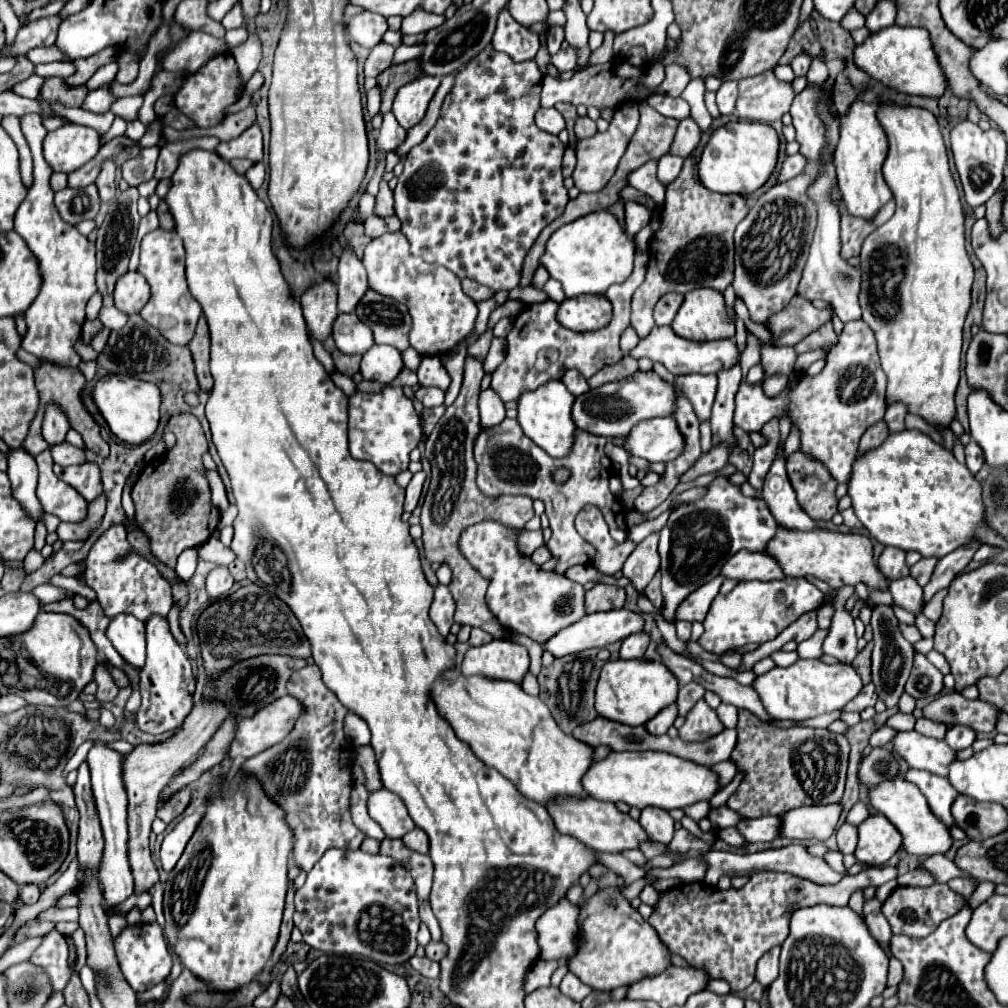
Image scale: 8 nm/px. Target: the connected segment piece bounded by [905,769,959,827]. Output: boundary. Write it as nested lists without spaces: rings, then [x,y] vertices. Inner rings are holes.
[[[909,769],[905,773],[905,779],[915,783],[921,789],[929,807],[941,819],[943,825],[951,827],[955,823],[953,815],[951,815],[951,805],[959,797],[959,793],[949,785],[949,781],[945,777],[925,773],[925,771],[917,771],[917,769]]]

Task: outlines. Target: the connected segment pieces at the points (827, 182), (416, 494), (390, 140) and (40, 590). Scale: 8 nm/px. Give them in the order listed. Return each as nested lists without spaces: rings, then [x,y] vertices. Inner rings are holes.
[[[827,79],[821,85],[807,85],[807,87],[817,87],[821,91],[821,97],[817,101],[817,113],[825,125],[825,147],[821,151],[821,167],[819,167],[819,175],[815,177],[815,181],[809,185],[807,195],[809,199],[817,205],[817,227],[815,227],[815,235],[809,247],[809,257],[803,269],[803,277],[799,281],[797,287],[797,295],[809,301],[815,299],[823,299],[827,301],[835,315],[847,323],[847,321],[857,321],[861,319],[861,305],[859,305],[859,289],[861,289],[861,271],[853,265],[849,265],[843,257],[841,257],[841,241],[839,241],[839,207],[835,205],[831,193],[837,187],[837,173],[835,173],[835,163],[833,163],[833,155],[835,155],[835,147],[841,135],[841,115],[835,111],[833,107],[833,81]]]
[[[419,471],[413,475],[413,479],[409,481],[407,489],[405,489],[405,511],[411,513],[417,503],[419,503],[419,497],[421,497],[421,489],[423,489],[423,481],[425,481],[425,473]]]
[[[385,113],[383,115],[383,125],[381,125],[381,131],[379,131],[379,137],[377,137],[377,153],[379,153],[377,171],[375,171],[373,179],[369,181],[369,185],[367,185],[367,193],[371,193],[373,196],[377,195],[379,181],[381,181],[383,171],[385,171],[385,153],[397,149],[399,145],[403,145],[405,137],[407,137],[407,131],[397,123],[397,119],[391,113]]]
[[[37,585],[33,589],[35,597],[41,601],[41,603],[51,603],[55,601],[55,597],[67,597],[67,595],[73,595],[73,593],[67,593],[65,589],[59,589],[59,587],[53,587],[53,585]]]

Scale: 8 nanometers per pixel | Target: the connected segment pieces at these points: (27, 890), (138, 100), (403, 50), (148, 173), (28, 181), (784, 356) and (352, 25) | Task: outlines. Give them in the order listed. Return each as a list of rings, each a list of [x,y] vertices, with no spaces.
[[[25,883],[25,885],[21,885],[21,893],[25,893],[25,903],[31,905],[31,903],[37,903],[39,901],[41,887],[35,885],[35,883]]]
[[[137,95],[137,97],[121,97],[121,99],[113,101],[109,111],[115,113],[115,115],[121,115],[125,121],[131,121],[131,119],[137,119],[137,109],[141,107],[141,103],[143,103],[141,95]]]
[[[420,43],[414,46],[402,45],[395,50],[394,58],[391,65],[397,65],[412,59],[416,59],[422,55],[425,49],[425,44]]]
[[[149,147],[145,149],[145,153],[141,153],[141,157],[133,157],[133,161],[125,161],[125,165],[121,167],[123,179],[133,187],[153,179],[157,155],[159,155],[159,147]]]
[[[23,145],[23,147],[17,147],[19,149],[19,155],[21,155],[21,177],[23,177],[23,183],[27,187],[33,185],[33,165],[31,165],[31,151],[29,151],[29,145]]]
[[[761,345],[761,365],[765,371],[765,377],[771,375],[791,375],[795,365],[797,353],[793,347],[773,347],[773,345]]]
[[[365,11],[347,21],[347,31],[351,41],[365,49],[373,49],[373,45],[377,45],[377,41],[381,41],[387,31],[387,19],[377,13]]]

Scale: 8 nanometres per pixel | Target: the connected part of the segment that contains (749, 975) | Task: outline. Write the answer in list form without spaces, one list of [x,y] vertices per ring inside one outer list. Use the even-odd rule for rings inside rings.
[[[887,865],[881,869],[865,869],[859,875],[845,875],[835,885],[817,885],[789,873],[751,875],[741,889],[731,887],[727,891],[701,887],[701,883],[695,881],[661,891],[653,915],[649,917],[649,925],[655,927],[661,941],[691,967],[705,969],[713,979],[725,979],[731,985],[731,991],[737,993],[753,983],[757,961],[785,941],[789,933],[789,913],[793,913],[793,909],[817,903],[847,905],[857,889],[869,885],[879,887],[897,877],[897,868]]]

